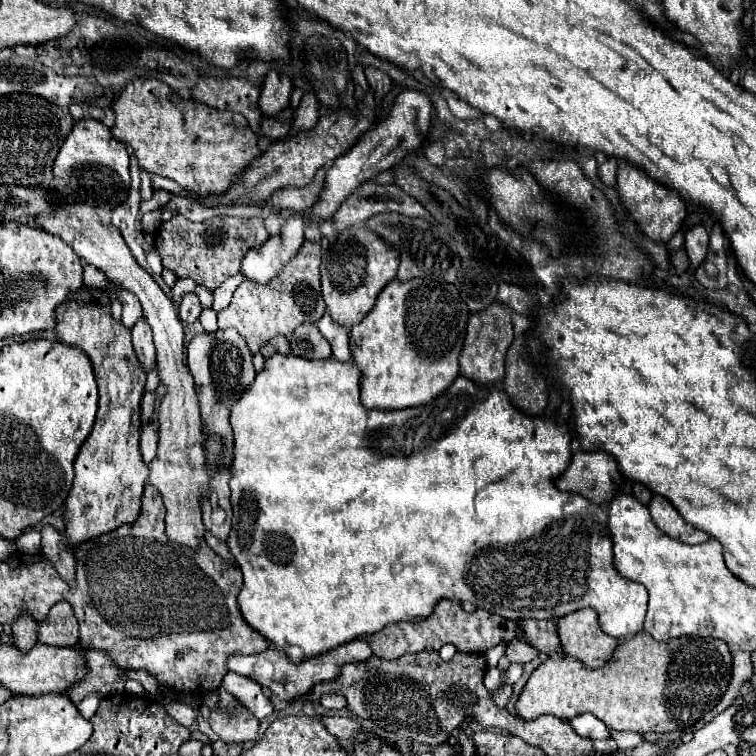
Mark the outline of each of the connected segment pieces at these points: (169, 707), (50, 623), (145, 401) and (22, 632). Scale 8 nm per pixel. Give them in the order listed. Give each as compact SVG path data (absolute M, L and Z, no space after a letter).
M178 701L164 703L164 709L166 709L178 723L182 723L184 727L190 727L190 725L194 723L194 719L198 717L198 711L194 711L190 705L178 703Z
M58 603L52 615L40 623L40 643L46 645L76 645L78 643L78 619L74 617L72 605Z
M144 391L144 397L140 401L140 407L142 407L140 419L142 419L142 423L148 423L150 417L152 417L152 413L154 413L154 407L156 407L156 397L154 397L152 391Z
M22 611L20 617L12 623L12 633L14 633L14 645L18 649L30 651L38 641L38 623L30 617L30 613Z

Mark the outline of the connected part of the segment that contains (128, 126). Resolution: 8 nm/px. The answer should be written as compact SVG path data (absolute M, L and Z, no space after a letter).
M160 79L130 81L118 93L112 111L116 115L114 137L134 149L142 169L174 179L202 197L224 195L234 177L262 155L258 137L248 127L246 117L234 111L212 109L198 101L184 101Z

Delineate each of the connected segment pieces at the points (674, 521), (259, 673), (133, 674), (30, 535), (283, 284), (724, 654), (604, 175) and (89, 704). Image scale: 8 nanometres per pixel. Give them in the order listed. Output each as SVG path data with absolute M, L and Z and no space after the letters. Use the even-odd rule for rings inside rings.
M654 495L652 501L648 503L648 509L650 509L654 523L672 539L678 539L678 541L684 541L690 545L698 545L698 543L704 543L710 539L708 533L696 529L694 525L690 527L682 519L682 515L674 509L674 505L668 499L664 499L662 495Z
M358 639L358 641L350 641L346 645L340 645L338 649L332 649L330 653L322 653L322 657L304 661L302 665L290 665L290 661L286 661L286 657L282 657L282 653L278 653L276 649L268 649L268 651L256 653L256 655L232 655L228 658L227 669L254 679L262 687L268 687L272 691L272 695L276 695L278 699L292 701L298 695L308 693L312 689L312 685L332 679L332 677L338 677L338 669L342 665L346 665L346 661L366 661L370 655L372 655L370 645L364 639Z
M129 670L126 672L126 677L128 680L133 679L138 681L145 691L150 694L157 693L159 691L159 682L145 670Z
M28 529L28 531L24 531L24 533L16 539L16 547L18 547L18 551L22 551L22 553L30 553L30 555L38 553L38 551L40 551L40 531L38 531L38 529Z
M304 241L300 251L274 275L274 281L266 285L252 285L252 281L242 281L232 295L232 301L226 309L218 313L218 327L234 327L248 343L250 353L254 355L264 347L272 337L284 335L292 337L294 329L302 323L316 323L324 315L324 301L320 293L320 243Z
M642 631L634 637L622 641L608 665L602 669L588 669L586 665L578 663L574 657L550 657L544 661L528 679L518 703L516 711L522 719L536 719L540 715L554 715L562 721L568 721L580 713L592 713L606 723L606 727L616 731L638 731L638 733L668 733L668 731L688 731L698 721L702 721L724 697L730 695L734 701L740 695L742 685L752 679L752 663L750 653L744 651L730 651L724 641L714 637L680 637L670 643L656 643L650 633ZM732 669L732 679L710 679L716 673L728 675ZM688 679L692 679L696 691L688 691Z
M608 157L608 159L598 167L600 179L602 179L604 183L608 183L608 185L614 185L614 183L616 183L616 169L618 169L616 159L614 159L614 157Z
M92 693L92 695L88 695L88 697L86 697L84 701L80 701L80 705L78 705L80 713L82 713L86 719L92 719L102 699L104 699L104 695L102 695L102 693Z

